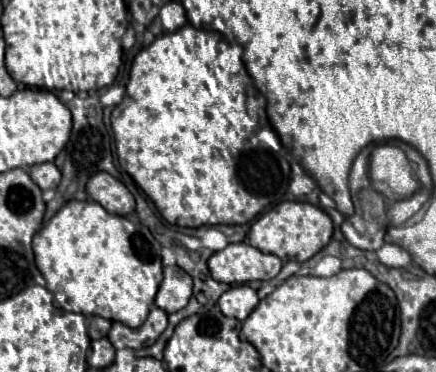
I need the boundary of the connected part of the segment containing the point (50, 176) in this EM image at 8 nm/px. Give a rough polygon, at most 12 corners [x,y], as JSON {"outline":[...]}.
{"outline":[[53,163],[29,167],[41,189],[57,189],[61,171]]}

